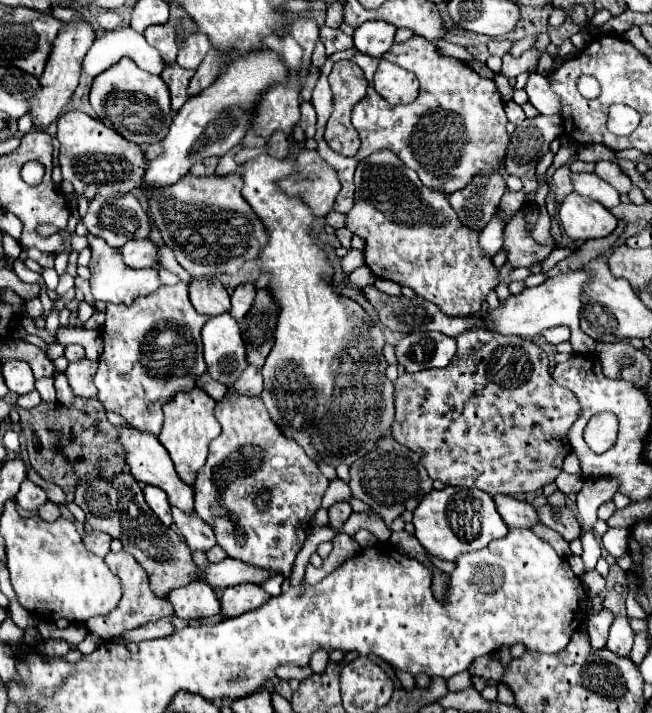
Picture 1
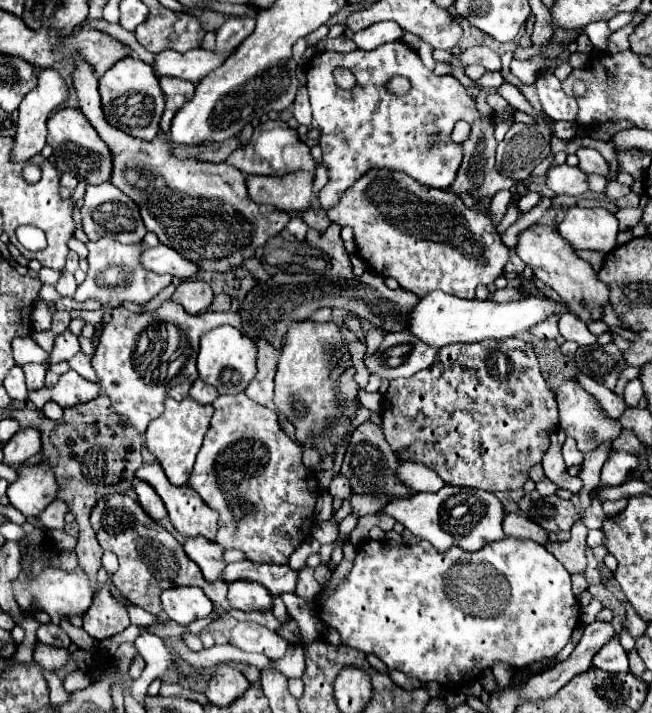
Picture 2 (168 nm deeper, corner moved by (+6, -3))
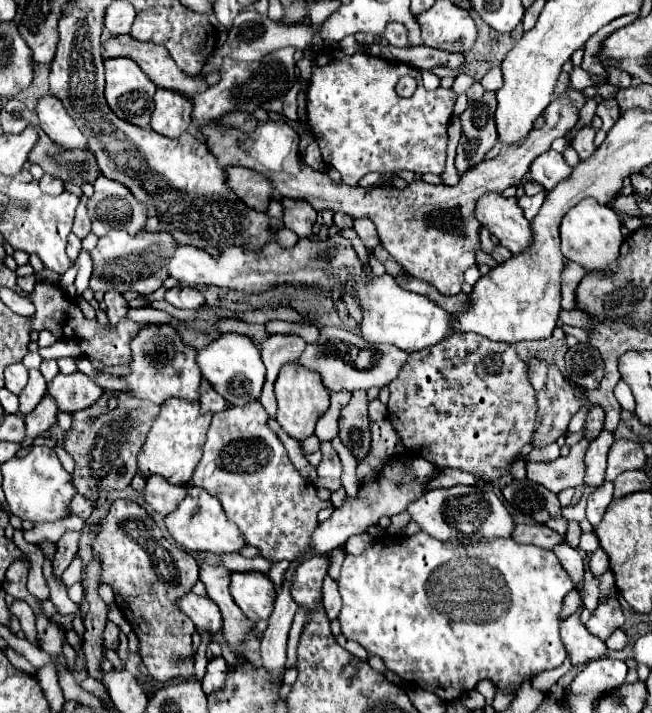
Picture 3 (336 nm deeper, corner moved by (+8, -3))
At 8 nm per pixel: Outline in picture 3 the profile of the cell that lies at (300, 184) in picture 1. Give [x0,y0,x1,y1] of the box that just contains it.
[225,166,271,212]

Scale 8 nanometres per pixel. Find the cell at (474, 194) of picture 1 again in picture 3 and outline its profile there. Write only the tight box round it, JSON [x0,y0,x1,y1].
[457,92,495,172]

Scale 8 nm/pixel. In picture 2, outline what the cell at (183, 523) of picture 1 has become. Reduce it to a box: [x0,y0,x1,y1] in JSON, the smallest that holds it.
[183,536,225,582]

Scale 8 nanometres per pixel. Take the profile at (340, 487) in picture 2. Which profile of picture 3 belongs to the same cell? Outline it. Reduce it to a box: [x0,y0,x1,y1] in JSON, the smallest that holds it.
[317,442,341,478]

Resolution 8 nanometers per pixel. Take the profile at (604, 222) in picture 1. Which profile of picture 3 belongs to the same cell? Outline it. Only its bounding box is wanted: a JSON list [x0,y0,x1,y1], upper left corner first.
[561,198,623,276]

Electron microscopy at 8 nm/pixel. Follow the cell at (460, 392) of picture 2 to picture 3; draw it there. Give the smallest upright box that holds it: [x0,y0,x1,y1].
[387,332,537,482]

